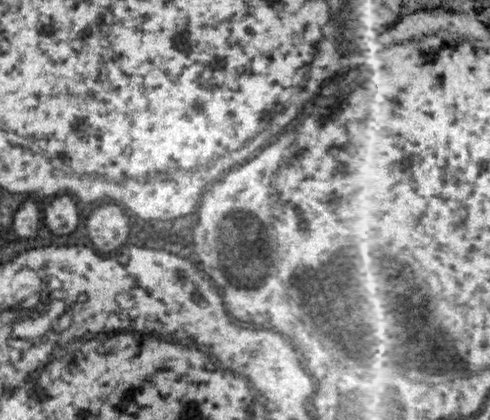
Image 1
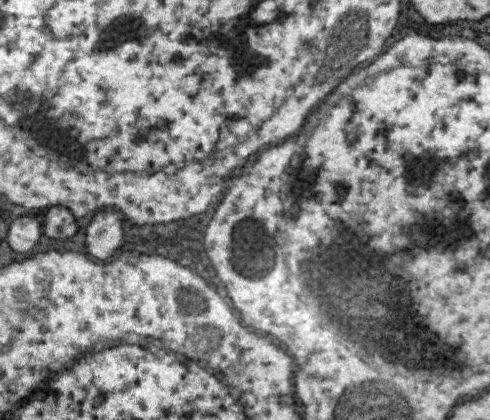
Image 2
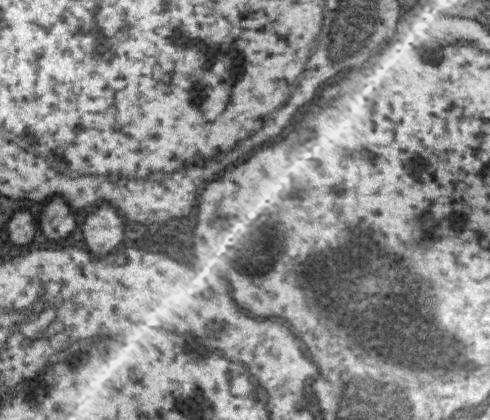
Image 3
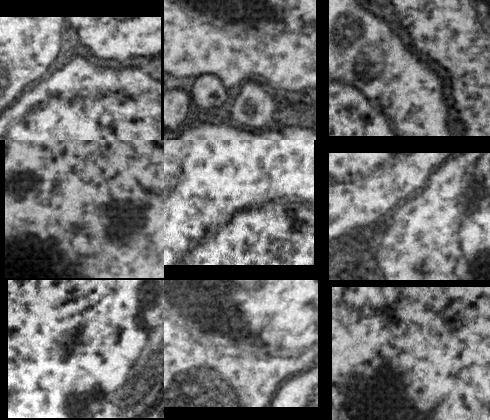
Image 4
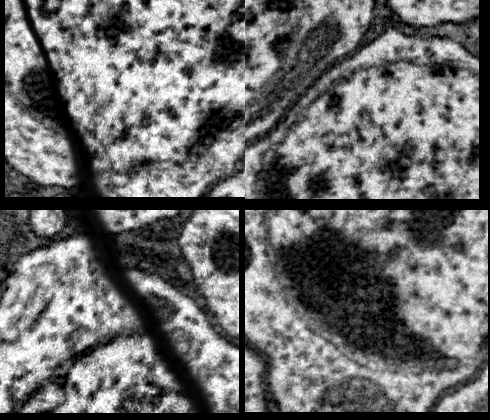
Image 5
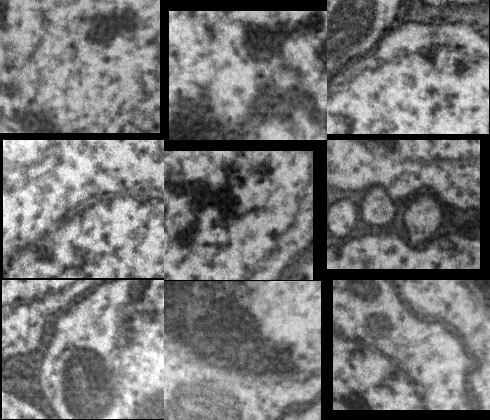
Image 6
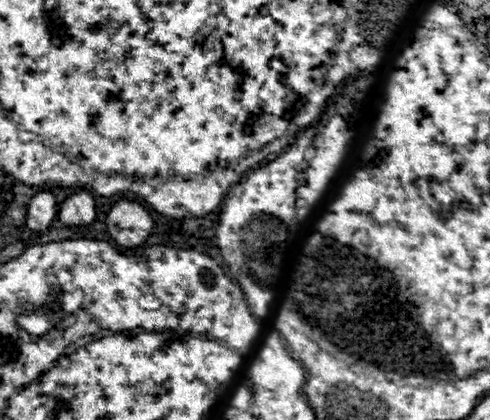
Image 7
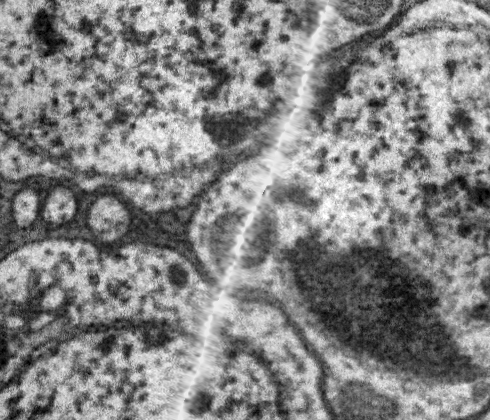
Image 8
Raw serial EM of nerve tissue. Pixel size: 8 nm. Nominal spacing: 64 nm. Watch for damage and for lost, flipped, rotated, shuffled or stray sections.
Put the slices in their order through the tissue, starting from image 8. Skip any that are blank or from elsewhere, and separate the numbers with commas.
8, 7, 1, 3, 6, 2, 5, 4

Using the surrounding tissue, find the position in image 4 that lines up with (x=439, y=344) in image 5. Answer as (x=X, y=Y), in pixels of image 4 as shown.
(x=283, y=334)

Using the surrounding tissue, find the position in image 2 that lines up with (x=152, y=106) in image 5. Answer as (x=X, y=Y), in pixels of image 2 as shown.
(x=171, y=109)

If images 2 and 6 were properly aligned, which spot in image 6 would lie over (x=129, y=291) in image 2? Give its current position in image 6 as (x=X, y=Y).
(x=131, y=149)

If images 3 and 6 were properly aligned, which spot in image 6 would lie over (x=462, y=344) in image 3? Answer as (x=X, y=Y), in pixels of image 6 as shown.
(x=288, y=351)

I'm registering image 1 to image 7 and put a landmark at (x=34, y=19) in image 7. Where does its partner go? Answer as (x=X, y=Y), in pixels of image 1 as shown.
(x=28, y=24)

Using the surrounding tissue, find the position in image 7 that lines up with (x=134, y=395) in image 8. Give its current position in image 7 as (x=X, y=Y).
(x=163, y=397)

